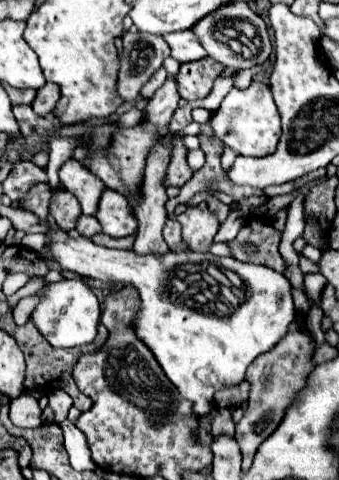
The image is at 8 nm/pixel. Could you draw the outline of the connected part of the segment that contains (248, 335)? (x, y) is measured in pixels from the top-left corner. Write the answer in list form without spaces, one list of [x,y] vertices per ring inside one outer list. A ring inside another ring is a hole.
[[[48,218],[46,228],[48,252],[62,266],[82,276],[90,276],[108,284],[132,284],[142,296],[142,312],[136,316],[136,332],[140,340],[158,358],[158,364],[178,388],[182,398],[192,402],[194,416],[210,414],[212,396],[216,390],[240,384],[246,376],[250,362],[274,348],[288,332],[288,326],[296,320],[292,286],[288,278],[272,268],[258,264],[244,264],[236,258],[216,258],[212,254],[200,252],[166,252],[164,256],[138,256],[132,250],[114,250],[94,244],[90,238],[72,238],[62,230],[52,218]],[[214,262],[216,266],[234,270],[240,278],[254,278],[254,284],[246,284],[246,300],[228,316],[202,314],[188,306],[174,304],[170,298],[170,278],[184,264],[204,264]]]

